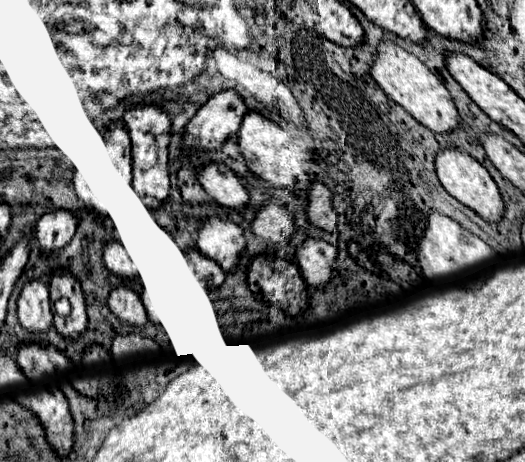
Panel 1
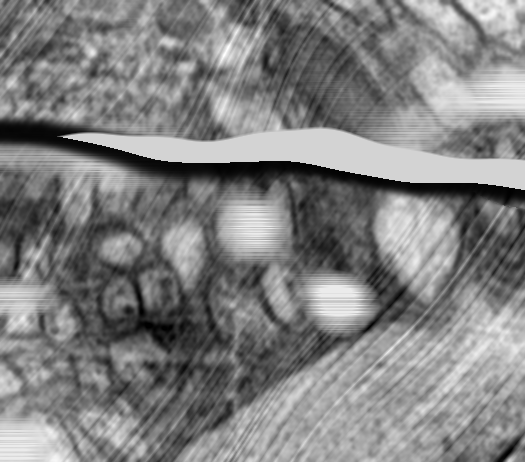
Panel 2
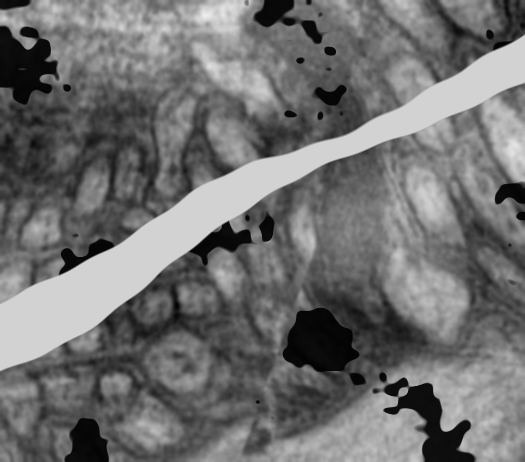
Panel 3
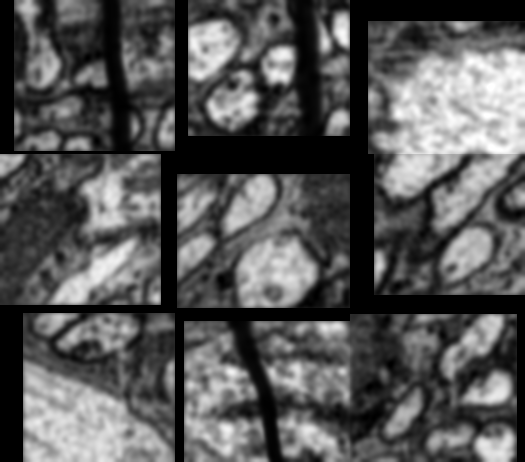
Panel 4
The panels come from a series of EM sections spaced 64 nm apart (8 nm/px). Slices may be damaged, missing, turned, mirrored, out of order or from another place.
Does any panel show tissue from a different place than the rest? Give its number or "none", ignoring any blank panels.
none

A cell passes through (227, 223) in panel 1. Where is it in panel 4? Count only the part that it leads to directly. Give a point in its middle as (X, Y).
(497, 444)

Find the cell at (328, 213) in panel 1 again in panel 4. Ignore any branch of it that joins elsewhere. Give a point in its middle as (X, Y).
(412, 406)

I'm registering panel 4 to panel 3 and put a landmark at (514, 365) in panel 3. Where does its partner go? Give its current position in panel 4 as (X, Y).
(383, 50)

